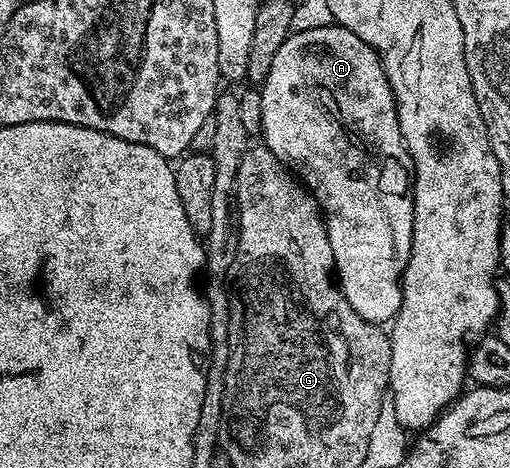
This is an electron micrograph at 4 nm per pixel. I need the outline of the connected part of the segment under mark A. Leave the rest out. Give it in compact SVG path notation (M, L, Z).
M330 24L324 27L312 27L310 30L291 32L286 41L280 43L280 51L276 51L276 59L272 59L272 67L268 71L266 80L262 82L259 93L261 95L262 129L260 135L263 144L283 161L289 161L290 159L291 168L300 176L303 185L317 199L318 205L322 209L322 215L326 219L328 243L332 243L336 284L342 290L344 299L348 299L352 311L356 311L356 315L360 315L360 319L371 321L372 324L380 326L393 322L402 302L400 288L402 272L406 270L406 264L412 251L412 223L414 222L413 165L411 156L408 155L406 145L400 135L395 97L392 95L391 85L388 83L382 60L378 58L378 52L368 43L364 43L364 39L352 35L352 31L348 31L342 25Z

